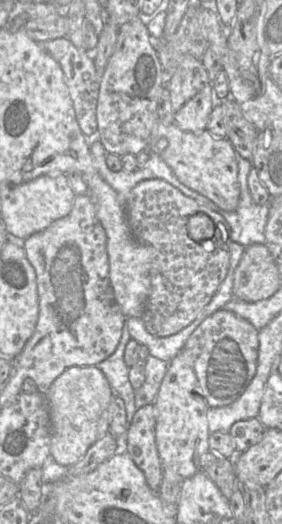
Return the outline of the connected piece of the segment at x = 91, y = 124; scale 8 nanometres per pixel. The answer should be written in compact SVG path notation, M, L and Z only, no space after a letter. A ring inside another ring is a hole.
M67 37L46 40L38 43L61 66L63 80L69 89L76 119L84 136L93 134L98 128L96 108L102 75L99 75L96 71L92 53L88 50L79 50Z

